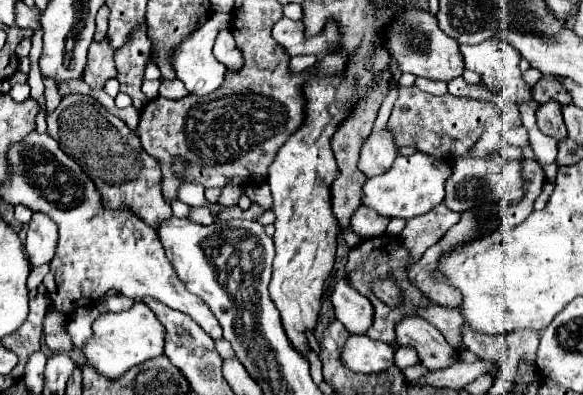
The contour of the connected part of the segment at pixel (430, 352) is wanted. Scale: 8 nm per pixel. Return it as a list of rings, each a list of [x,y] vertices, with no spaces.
[[[405,316],[395,326],[399,346],[415,346],[421,364],[427,370],[447,368],[459,362],[459,354],[447,344],[445,336],[419,316]]]

